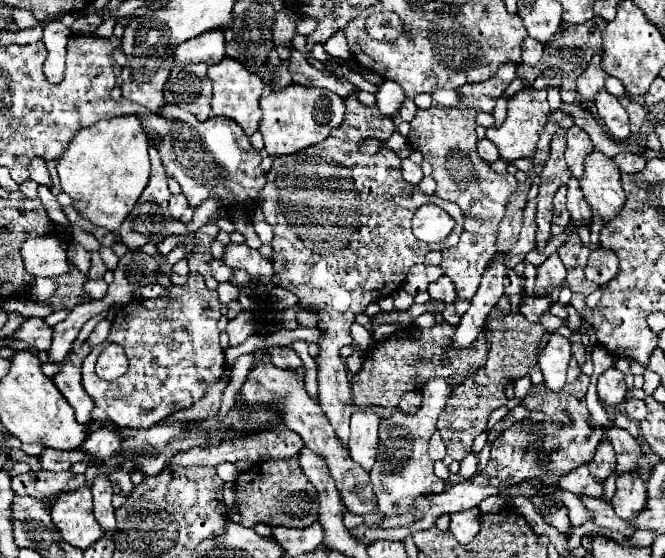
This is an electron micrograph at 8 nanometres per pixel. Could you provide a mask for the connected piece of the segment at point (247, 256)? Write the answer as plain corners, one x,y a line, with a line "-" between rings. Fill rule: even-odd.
228,244
224,264
228,264
232,270
246,270
250,276
272,276
274,274
272,262
264,258
258,250
248,248
246,244

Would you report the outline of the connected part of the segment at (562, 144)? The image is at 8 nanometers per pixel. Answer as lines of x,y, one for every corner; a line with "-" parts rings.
560,128
556,136
552,138
552,152
550,160
542,168
540,174
540,192
538,192
538,236
536,236
536,248
544,250
546,242
550,240
550,222
552,222
552,198
558,190
560,184
566,184
570,180
568,166
564,162
564,152
566,152
566,130

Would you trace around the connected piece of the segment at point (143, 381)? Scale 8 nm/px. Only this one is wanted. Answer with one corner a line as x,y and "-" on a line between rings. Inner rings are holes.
190,272
184,286
168,286
160,298
124,304
112,320
106,342
92,348
82,364
84,390
114,424
128,428
149,428
170,414
189,408
204,396
205,385
218,382
225,369
224,350
218,342
220,306
218,292
208,290
198,272
-
112,342
124,348
130,368
124,376
108,382
96,376
94,364
98,354

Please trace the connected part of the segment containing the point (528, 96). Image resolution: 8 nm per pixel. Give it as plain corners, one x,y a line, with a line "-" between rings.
524,88
512,100
508,100
508,118
506,118
506,122
500,128
496,128
496,126
488,128
486,138
496,144
500,156
506,162
514,162
518,158
530,158
534,154
536,142
540,138
538,132
544,126
544,120
548,120
548,112
550,112
550,106
546,102
546,90

